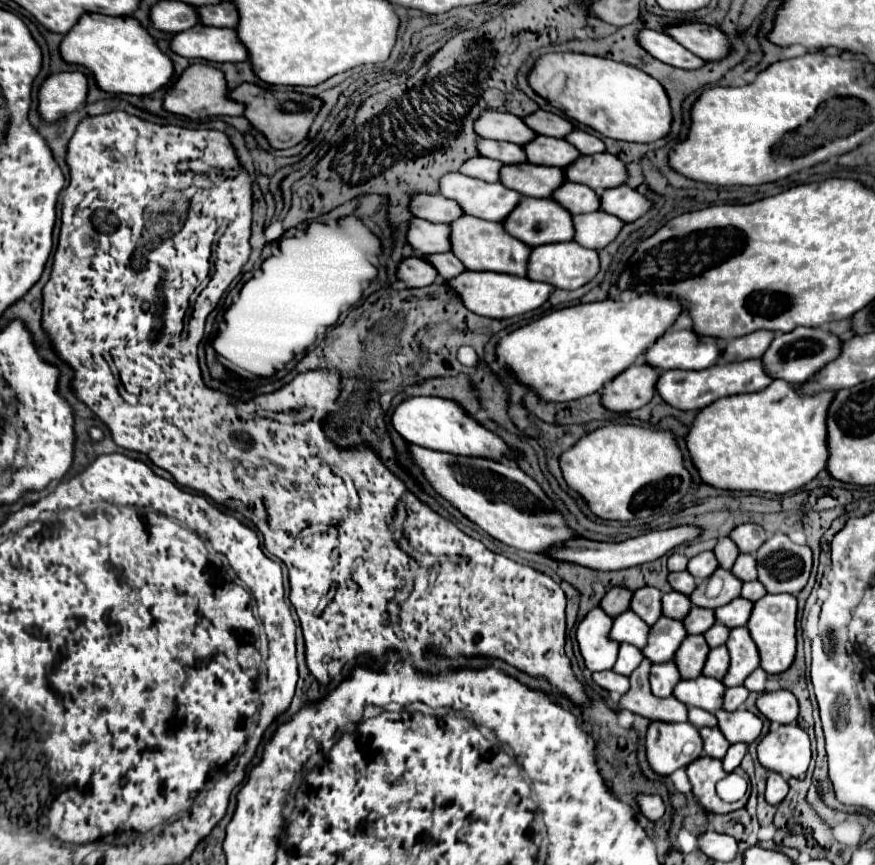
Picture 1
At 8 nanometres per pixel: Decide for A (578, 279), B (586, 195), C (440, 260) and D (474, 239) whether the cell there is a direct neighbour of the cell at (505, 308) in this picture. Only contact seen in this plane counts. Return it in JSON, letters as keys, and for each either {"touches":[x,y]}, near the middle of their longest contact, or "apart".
{"A":{"touches":[539,281]},"B":"apart","C":{"touches":[454,277]},"D":{"touches":[495,272]}}

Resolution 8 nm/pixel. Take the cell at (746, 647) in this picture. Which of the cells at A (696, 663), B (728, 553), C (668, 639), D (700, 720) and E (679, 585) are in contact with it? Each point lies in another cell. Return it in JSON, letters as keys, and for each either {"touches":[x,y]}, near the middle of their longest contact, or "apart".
{"A":"apart","B":"apart","C":"apart","D":"apart","E":"apart"}

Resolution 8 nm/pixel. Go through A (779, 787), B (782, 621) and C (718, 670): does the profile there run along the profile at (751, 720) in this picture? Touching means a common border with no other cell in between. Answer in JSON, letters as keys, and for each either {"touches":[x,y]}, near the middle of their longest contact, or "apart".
{"A":"apart","B":"apart","C":"apart"}

